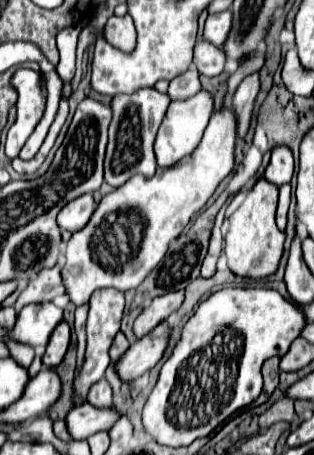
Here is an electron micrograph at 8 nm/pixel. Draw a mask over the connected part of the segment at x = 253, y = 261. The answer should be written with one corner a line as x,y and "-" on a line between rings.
261,177
251,191
247,191
245,201
237,207
237,211
229,217
229,231
225,233
223,251
227,255
229,269
235,275
261,279
269,277
277,271
279,259
283,255
285,233
275,225
275,209
277,209
277,187

